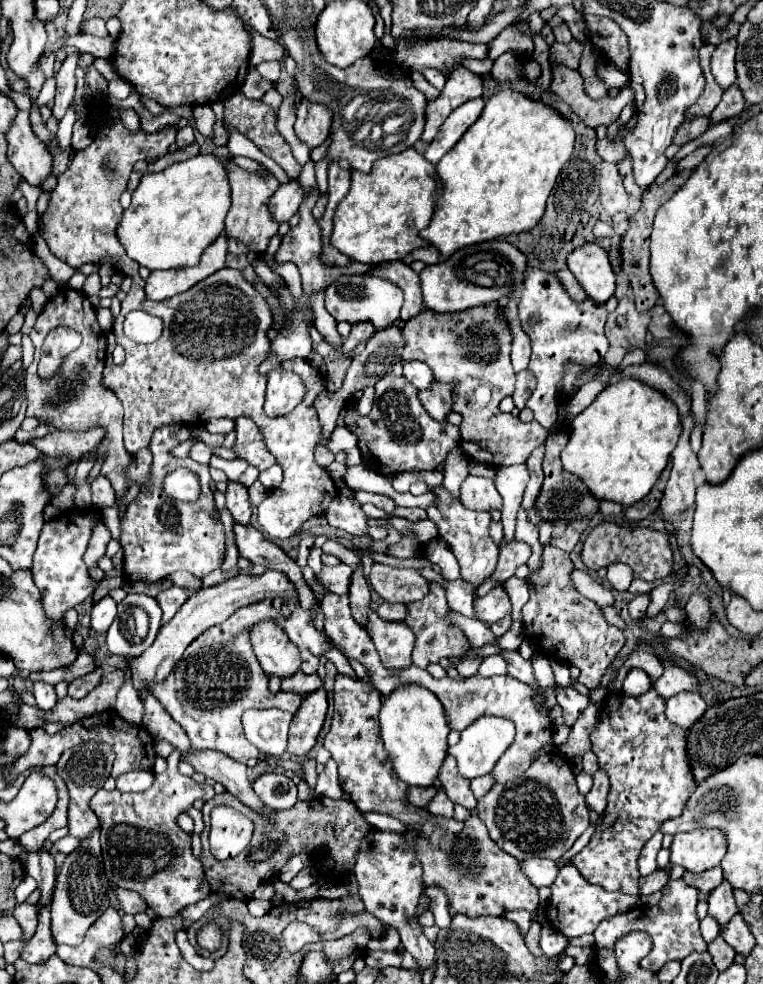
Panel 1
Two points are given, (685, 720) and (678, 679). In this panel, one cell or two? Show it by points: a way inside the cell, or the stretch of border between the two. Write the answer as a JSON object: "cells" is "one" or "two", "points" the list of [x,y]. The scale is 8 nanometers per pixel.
{"cells":"two","points":[[666,701],[669,700],[671,696],[674,696],[679,692],[693,691],[699,693],[707,701],[707,704],[709,706]]}

